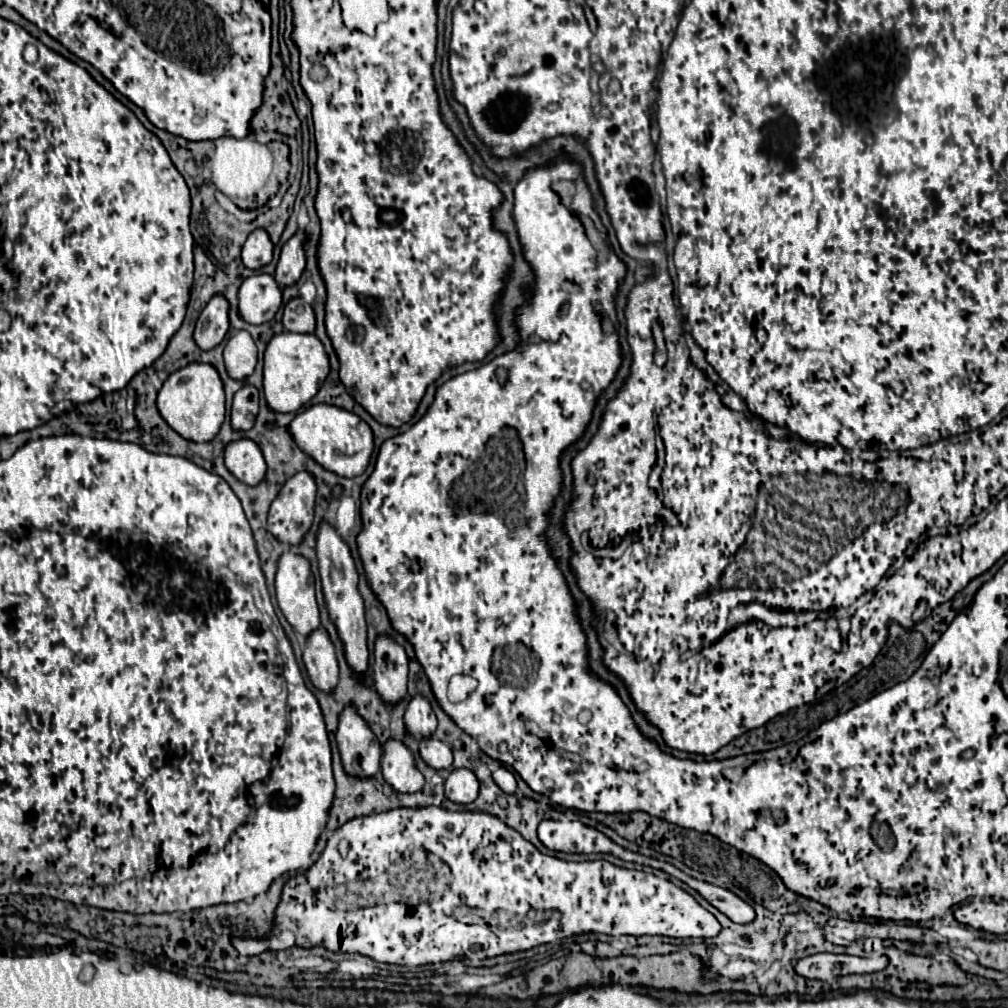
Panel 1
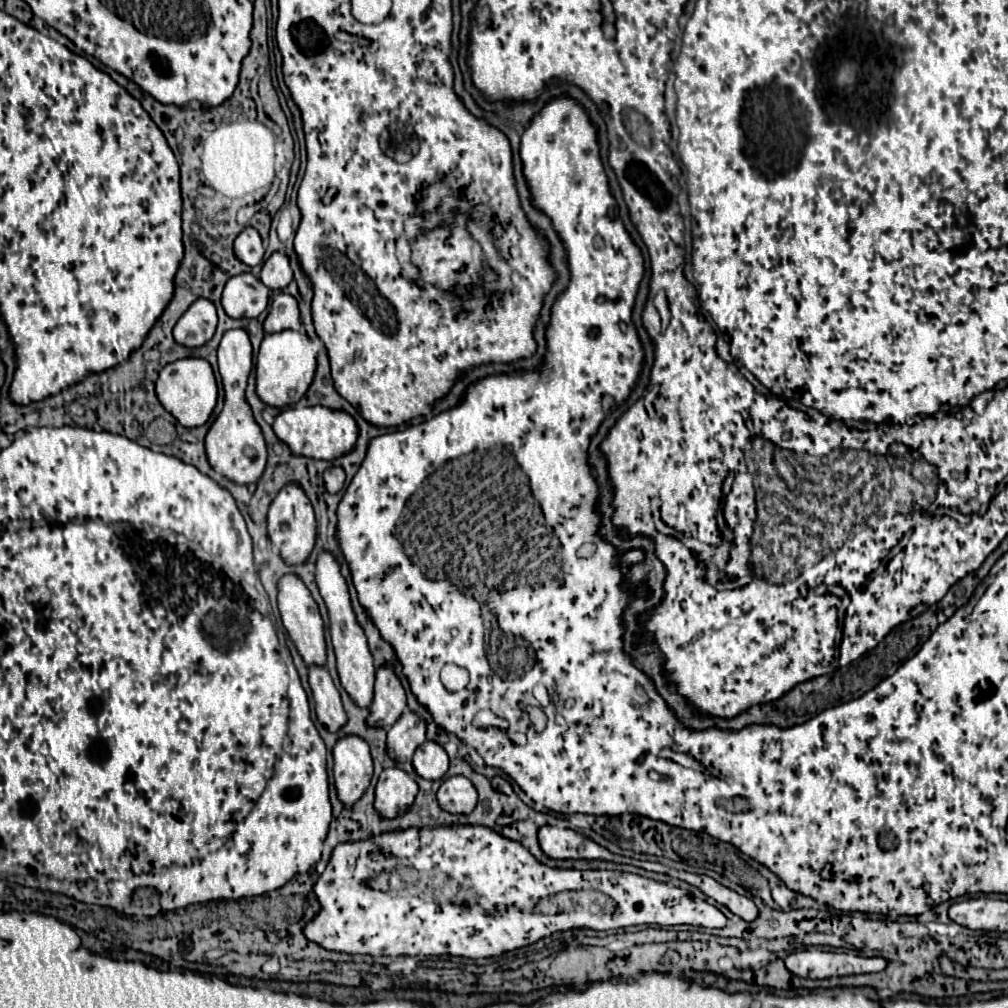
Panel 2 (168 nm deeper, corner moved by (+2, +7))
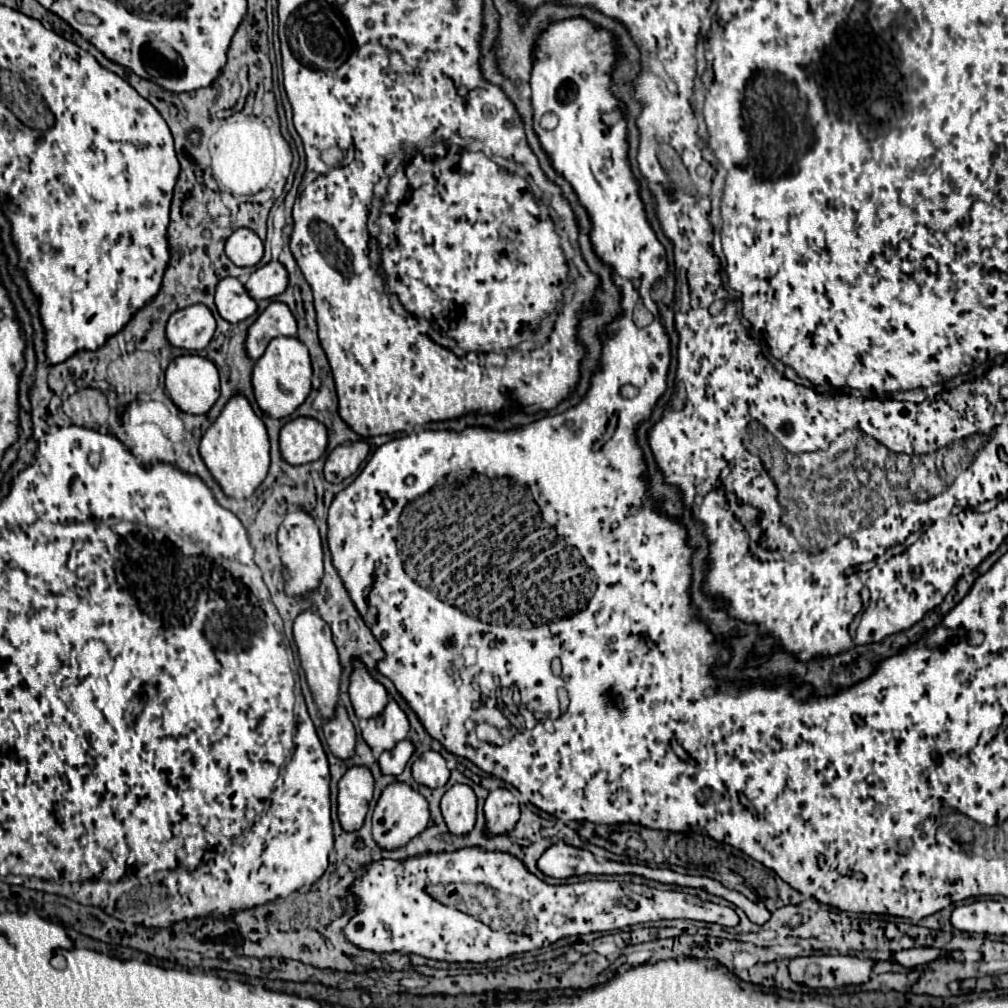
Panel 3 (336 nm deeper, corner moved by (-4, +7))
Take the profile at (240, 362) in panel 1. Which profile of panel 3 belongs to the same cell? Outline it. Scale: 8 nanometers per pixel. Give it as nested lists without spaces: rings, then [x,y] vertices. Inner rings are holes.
[[[242,393],[232,395],[220,417],[208,427],[200,443],[200,455],[228,497],[250,497],[266,479],[270,467],[268,431]]]

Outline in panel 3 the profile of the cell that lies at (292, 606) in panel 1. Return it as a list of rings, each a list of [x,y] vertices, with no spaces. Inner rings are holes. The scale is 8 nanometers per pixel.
[[[306,609],[294,619],[294,641],[298,645],[298,655],[300,655],[302,669],[306,673],[306,681],[316,697],[316,703],[320,705],[320,715],[322,715],[322,719],[330,719],[334,715],[334,707],[338,703],[342,667],[338,661],[336,645],[332,641],[332,631],[330,631],[328,623],[318,615],[316,609]]]

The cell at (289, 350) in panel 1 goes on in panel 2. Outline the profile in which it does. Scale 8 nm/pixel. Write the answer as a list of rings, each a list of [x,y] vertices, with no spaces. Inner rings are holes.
[[[280,331],[262,339],[256,357],[256,393],[270,407],[294,405],[308,391],[316,371],[316,355],[304,331]]]

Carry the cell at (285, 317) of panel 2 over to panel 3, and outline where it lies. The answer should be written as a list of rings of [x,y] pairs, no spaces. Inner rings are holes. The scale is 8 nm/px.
[[[272,301],[248,331],[248,339],[246,339],[248,355],[252,359],[258,359],[262,357],[262,353],[266,351],[266,345],[274,337],[280,337],[280,335],[294,337],[296,333],[298,333],[298,325],[288,305],[280,301]]]

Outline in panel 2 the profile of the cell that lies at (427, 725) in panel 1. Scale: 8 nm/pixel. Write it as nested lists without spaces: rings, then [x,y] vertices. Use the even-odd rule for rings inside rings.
[[[406,709],[404,715],[388,729],[388,735],[386,735],[388,755],[392,755],[392,759],[396,759],[398,763],[410,761],[414,751],[424,741],[426,741],[424,721]]]

